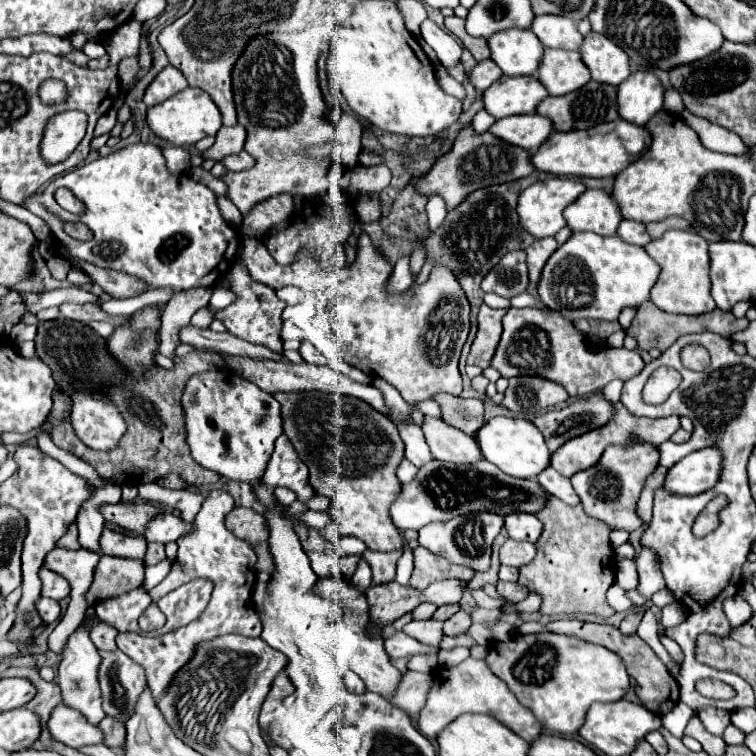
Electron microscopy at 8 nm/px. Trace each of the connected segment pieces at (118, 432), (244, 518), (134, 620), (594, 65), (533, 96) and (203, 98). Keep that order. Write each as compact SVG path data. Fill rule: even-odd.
M74 393L72 425L76 435L92 449L114 449L126 431L118 409L100 393Z
M234 507L226 515L226 527L234 535L238 535L242 541L248 541L256 549L256 555L258 555L256 571L272 569L272 557L266 547L268 533L264 531L266 525L264 525L264 517L260 513L256 513L254 509L246 509L246 507Z
M138 587L120 597L100 601L96 605L96 615L100 617L100 621L112 625L120 633L124 633L124 631L142 633L138 619L152 603L154 603L154 599L142 587Z
M590 31L584 37L580 55L594 81L620 85L630 75L628 55L600 33Z
M502 75L500 81L494 81L482 95L484 101L484 109L494 117L494 119L502 119L502 117L510 117L510 115L526 115L532 113L536 109L536 105L548 95L548 91L540 85L540 81L536 77L508 77Z
M188 87L180 93L176 93L174 97L166 99L162 105L154 105L148 109L146 113L146 123L152 129L152 133L164 141L170 141L174 145L194 145L196 141L200 141L206 135L214 135L222 121L220 121L220 111L214 105L214 101L210 99L210 95L206 91Z

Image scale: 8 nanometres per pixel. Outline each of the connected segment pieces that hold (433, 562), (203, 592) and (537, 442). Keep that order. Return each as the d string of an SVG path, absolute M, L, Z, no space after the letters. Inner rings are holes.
M422 547L414 549L414 571L412 571L412 587L426 589L434 581L442 579L462 579L470 581L470 569L454 565L440 555L434 555Z
M194 579L174 591L170 591L168 595L164 595L162 599L156 601L158 609L166 615L166 625L158 631L146 633L152 637L176 631L192 621L196 621L196 617L200 617L200 613L204 613L208 601L210 601L210 593L212 593L212 583L208 579Z
M492 417L476 431L476 443L486 461L498 465L504 473L520 479L536 479L550 465L550 453L542 433L534 423L520 417Z

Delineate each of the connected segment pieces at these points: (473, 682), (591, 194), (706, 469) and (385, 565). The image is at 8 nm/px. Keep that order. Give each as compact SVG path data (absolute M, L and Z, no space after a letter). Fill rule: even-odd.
M468 657L460 665L440 669L439 675L441 679L436 679L434 685L430 687L428 697L426 697L426 705L422 707L422 711L418 715L418 721L416 721L420 733L426 739L434 741L436 735L462 713L486 713L486 715L492 715L492 717L496 717L500 723L504 723L508 729L512 729L516 735L520 735L528 743L534 741L542 733L542 725L534 717L534 713L518 703L518 699L508 689L508 685L488 669L486 661L478 661L478 659Z
M586 189L568 209L564 209L566 225L576 231L592 231L596 235L614 235L622 215L610 193Z
M702 449L686 455L668 469L664 489L670 495L692 497L712 489L720 477L720 453L716 449Z
M364 551L362 559L370 565L372 569L372 585L384 585L394 581L396 577L396 561L400 559L402 551L388 551L388 553L378 553L378 551Z

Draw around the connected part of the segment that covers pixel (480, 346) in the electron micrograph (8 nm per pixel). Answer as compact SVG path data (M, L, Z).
M488 305L480 307L478 333L474 337L474 343L472 343L470 355L468 355L470 365L478 365L482 369L486 369L490 365L490 359L492 359L494 349L502 335L504 313L506 313L504 309L490 309Z

